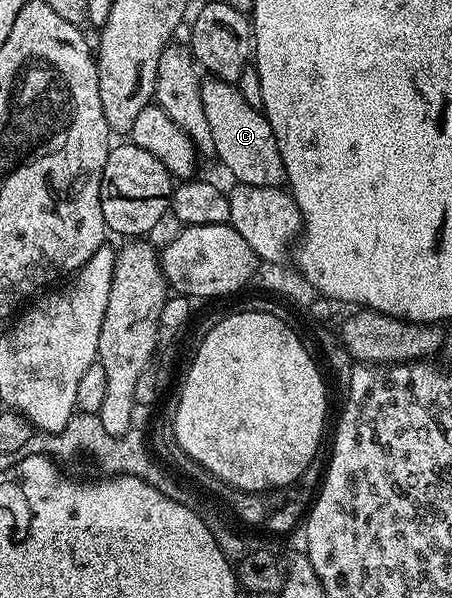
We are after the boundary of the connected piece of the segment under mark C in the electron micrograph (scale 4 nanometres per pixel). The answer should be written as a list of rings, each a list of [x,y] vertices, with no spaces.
[[[206,76],[202,80],[201,98],[203,111],[207,114],[207,127],[211,127],[212,152],[217,152],[226,171],[234,177],[232,180],[242,185],[272,189],[284,186],[285,168],[279,155],[279,143],[264,112],[251,107],[234,82],[221,81],[218,77]]]

